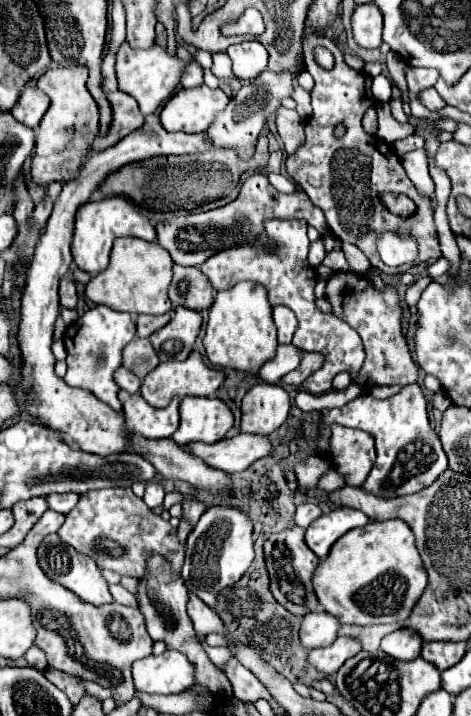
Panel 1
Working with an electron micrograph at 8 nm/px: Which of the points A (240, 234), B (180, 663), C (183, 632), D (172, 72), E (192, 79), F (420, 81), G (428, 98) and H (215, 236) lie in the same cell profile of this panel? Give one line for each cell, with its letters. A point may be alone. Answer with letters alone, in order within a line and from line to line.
A H
B
C
D
E
F
G

